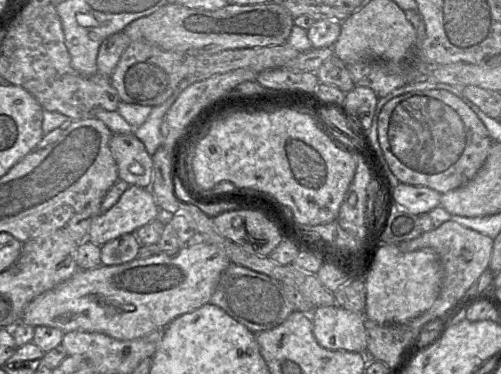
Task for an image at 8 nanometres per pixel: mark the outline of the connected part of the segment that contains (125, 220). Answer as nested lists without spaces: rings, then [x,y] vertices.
[[[131,185],[107,212],[93,220],[89,230],[89,241],[101,247],[121,235],[136,232],[140,227],[159,217],[161,210],[150,188]]]

